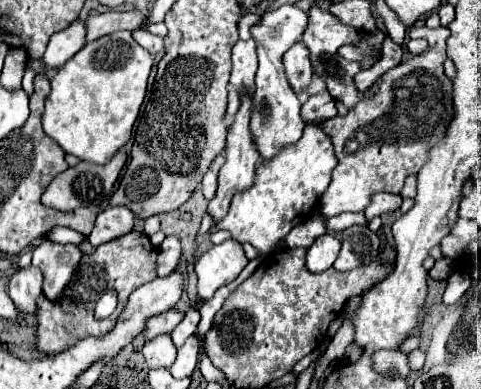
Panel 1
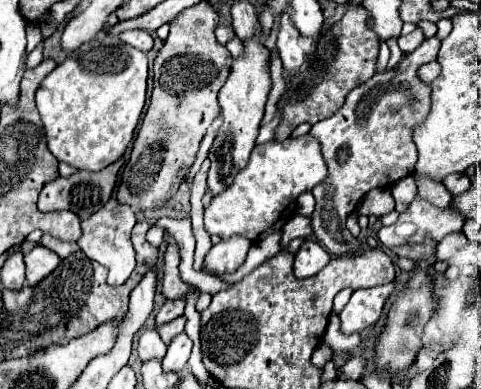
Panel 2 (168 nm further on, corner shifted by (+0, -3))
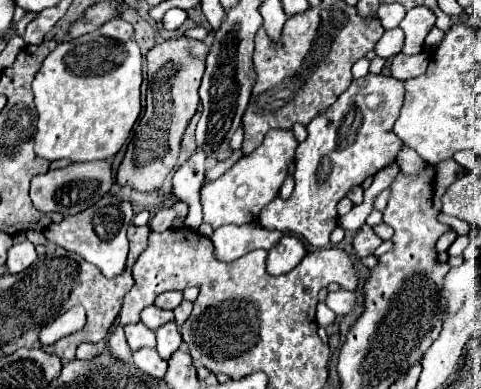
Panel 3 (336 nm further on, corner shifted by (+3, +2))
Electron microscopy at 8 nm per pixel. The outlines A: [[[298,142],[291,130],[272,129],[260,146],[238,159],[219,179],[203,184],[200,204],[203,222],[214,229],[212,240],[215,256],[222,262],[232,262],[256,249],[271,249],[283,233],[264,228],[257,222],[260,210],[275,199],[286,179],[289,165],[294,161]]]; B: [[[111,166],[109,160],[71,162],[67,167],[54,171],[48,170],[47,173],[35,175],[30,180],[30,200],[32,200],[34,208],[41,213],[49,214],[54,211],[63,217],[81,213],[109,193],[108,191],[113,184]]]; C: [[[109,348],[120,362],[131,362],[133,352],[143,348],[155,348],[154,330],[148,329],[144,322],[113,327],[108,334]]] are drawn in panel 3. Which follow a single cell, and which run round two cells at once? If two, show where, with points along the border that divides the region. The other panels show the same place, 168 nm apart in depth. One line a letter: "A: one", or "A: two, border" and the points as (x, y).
A: two, border (256, 220), (243, 224), (221, 224), (214, 230)
B: one
C: two, border (123, 326), (122, 330), (125, 340), (133, 351)

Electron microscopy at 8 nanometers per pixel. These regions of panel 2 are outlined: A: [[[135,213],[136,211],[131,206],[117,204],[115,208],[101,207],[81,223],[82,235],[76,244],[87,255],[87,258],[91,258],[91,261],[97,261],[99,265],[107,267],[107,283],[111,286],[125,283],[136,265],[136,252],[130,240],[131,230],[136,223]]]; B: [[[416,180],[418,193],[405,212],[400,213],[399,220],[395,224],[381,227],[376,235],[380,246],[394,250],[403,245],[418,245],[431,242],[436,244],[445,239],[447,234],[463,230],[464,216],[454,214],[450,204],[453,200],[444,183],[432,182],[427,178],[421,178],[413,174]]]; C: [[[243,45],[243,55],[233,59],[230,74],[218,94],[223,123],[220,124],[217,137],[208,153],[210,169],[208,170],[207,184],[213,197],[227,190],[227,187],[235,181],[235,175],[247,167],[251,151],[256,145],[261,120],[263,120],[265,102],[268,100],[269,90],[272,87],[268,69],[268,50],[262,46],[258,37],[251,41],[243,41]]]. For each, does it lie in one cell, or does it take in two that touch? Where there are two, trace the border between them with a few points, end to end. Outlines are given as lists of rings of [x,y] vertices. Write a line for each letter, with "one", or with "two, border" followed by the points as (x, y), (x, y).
A: one
B: two, border (417, 193), (434, 205), (449, 207)
C: one

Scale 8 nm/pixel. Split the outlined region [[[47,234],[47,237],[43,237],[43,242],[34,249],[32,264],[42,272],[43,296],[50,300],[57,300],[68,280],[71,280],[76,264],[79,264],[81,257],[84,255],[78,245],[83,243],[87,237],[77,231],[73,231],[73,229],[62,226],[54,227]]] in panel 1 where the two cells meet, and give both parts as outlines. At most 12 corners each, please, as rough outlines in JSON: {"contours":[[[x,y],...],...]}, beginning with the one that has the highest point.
{"contours":[[[57,226],[47,233],[52,243],[79,245],[87,239],[73,229]],[[46,237],[32,264],[43,296],[57,300],[84,253]]]}

